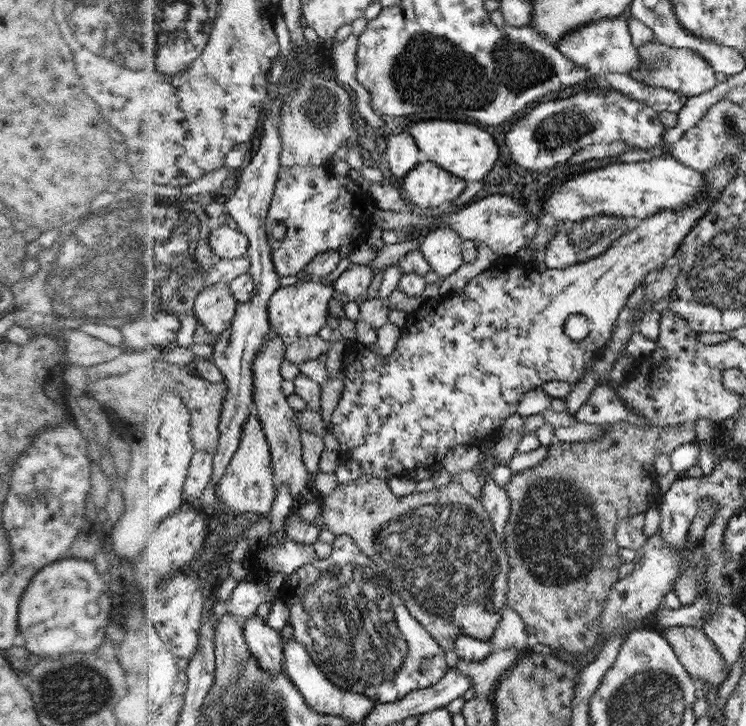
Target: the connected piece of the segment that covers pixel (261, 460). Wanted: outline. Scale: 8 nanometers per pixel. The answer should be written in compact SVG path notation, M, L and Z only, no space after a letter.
M254 403L252 406L254 407L252 407L252 413L246 421L240 449L231 462L226 476L220 480L216 487L222 503L226 503L230 507L228 516L241 512L271 514L272 508L276 506L276 498L278 498L271 441L268 440L267 431L264 428L263 421L260 420L257 404Z

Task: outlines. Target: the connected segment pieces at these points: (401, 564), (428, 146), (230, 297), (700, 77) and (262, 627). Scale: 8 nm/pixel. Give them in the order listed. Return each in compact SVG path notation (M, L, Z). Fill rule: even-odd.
M364 474L362 478L352 482L352 484L342 484L334 490L334 493L327 496L320 497L322 505L322 523L321 525L329 529L336 536L343 536L348 534L362 549L368 557L371 557L392 579L392 586L396 588L395 593L399 594L399 598L405 603L410 614L430 633L434 639L445 648L453 648L454 641L460 635L472 636L483 641L491 640L500 618L502 618L503 609L507 603L508 593L508 576L510 573L509 556L504 542L498 539L494 531L494 524L492 524L491 516L487 509L483 507L483 503L478 498L472 496L465 488L458 482L452 480L447 485L440 489L432 488L429 491L415 491L404 496L398 496L392 492L390 480L378 477L372 474Z
M428 117L424 122L414 122L407 132L415 137L424 160L434 162L440 168L447 169L448 172L466 182L481 181L494 168L498 160L498 146L492 134L488 134L486 130L480 130L472 123L433 120Z
M226 282L205 288L197 298L196 317L216 338L213 344L234 324L239 302Z
M656 38L636 48L641 57L641 68L638 71L629 72L629 76L642 84L668 88L689 98L709 92L718 84L715 78L716 72L710 67L710 64L688 49L670 47L668 44L662 44Z
M258 616L243 620L245 635L250 645L251 653L258 657L261 668L277 676L286 672L285 639L276 627L268 623L268 619Z

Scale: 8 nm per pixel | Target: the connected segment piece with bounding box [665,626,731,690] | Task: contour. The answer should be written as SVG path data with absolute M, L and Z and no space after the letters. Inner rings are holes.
M674 626L665 629L665 637L689 677L706 682L714 690L729 678L727 663L701 628Z

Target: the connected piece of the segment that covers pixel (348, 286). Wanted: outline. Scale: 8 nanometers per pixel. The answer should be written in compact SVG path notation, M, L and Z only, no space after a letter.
M372 263L355 264L353 268L346 270L337 278L334 287L339 292L348 294L352 300L361 305L368 301L370 286L376 278L376 273Z

